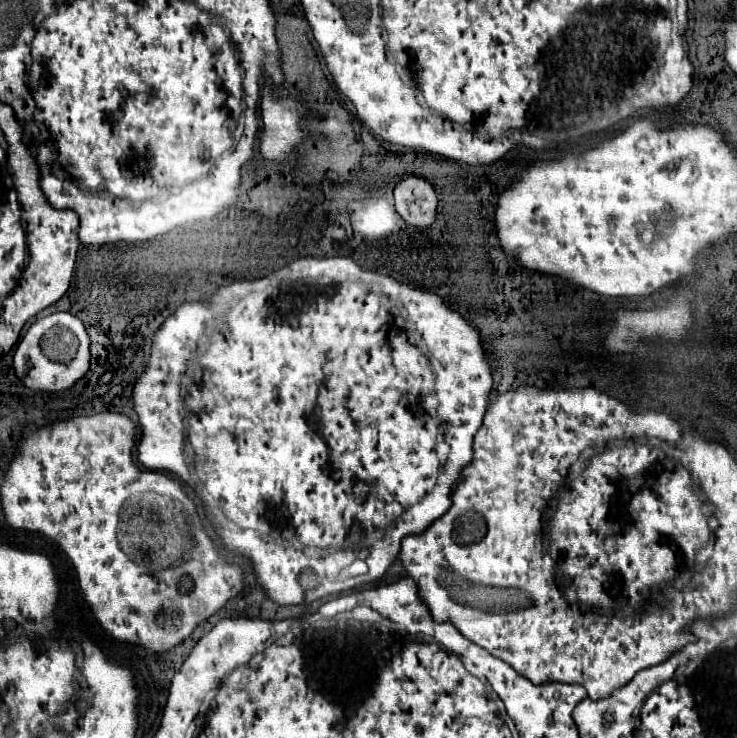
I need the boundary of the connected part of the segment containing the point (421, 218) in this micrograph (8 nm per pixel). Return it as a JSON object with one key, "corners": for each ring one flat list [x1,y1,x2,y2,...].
{"corners":[[406,174,394,188,398,214,414,226,430,226,436,218,438,198,432,184,416,174]]}

